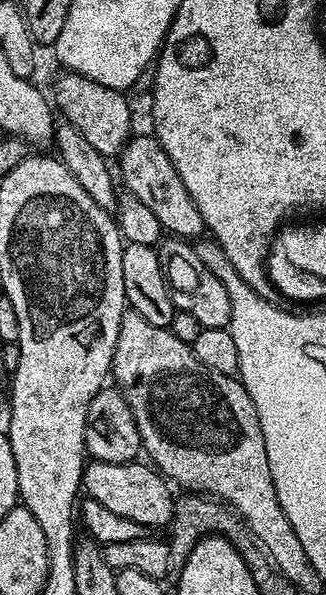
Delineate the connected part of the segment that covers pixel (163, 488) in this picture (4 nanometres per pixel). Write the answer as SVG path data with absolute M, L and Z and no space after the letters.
M92 461L85 466L82 487L86 495L88 491L92 503L110 509L110 513L134 521L146 529L152 527L164 529L172 521L174 504L172 504L171 489L173 488L166 482L165 476L151 466L148 467L143 467L140 461L130 463Z

